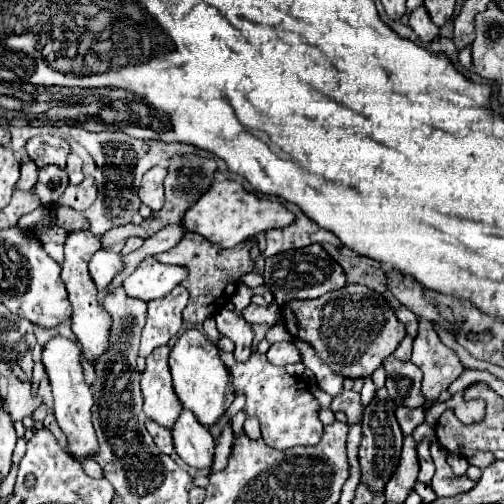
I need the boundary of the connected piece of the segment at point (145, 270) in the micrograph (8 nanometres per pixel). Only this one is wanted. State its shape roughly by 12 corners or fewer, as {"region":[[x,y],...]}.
{"region":[[153,256],[123,282],[145,302],[169,294],[185,268]]}

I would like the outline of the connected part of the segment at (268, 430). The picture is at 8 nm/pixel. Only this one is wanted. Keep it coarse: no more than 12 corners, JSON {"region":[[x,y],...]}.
{"region":[[221,352],[245,414],[275,450],[321,440],[309,382],[255,352]]}

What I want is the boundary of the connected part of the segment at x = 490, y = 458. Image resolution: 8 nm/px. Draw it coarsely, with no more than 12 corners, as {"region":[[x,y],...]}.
{"region":[[479,452],[469,458],[469,464],[487,468],[495,462],[491,452]]}

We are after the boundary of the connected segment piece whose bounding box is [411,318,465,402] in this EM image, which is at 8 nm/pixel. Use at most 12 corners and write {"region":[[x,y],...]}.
{"region":[[419,320],[411,362],[423,370],[425,402],[465,370],[439,340],[433,324]]}

